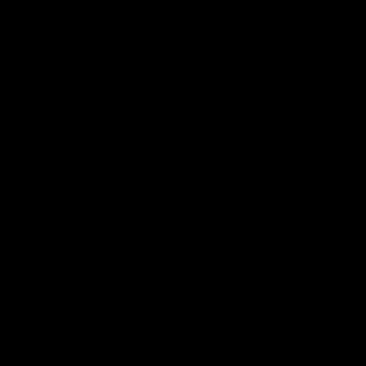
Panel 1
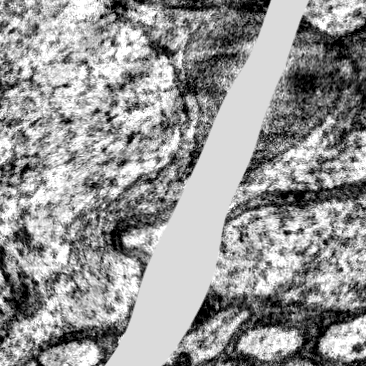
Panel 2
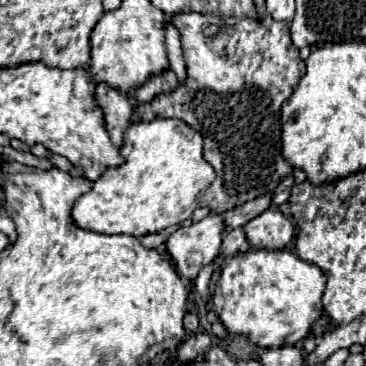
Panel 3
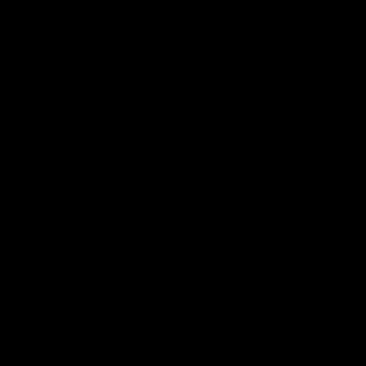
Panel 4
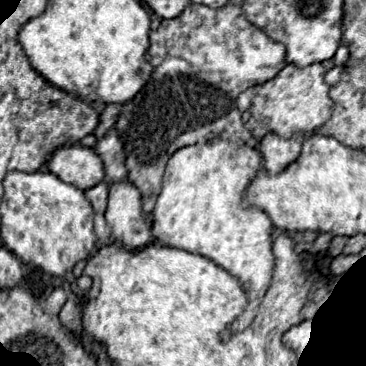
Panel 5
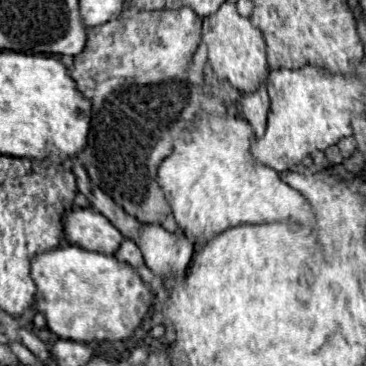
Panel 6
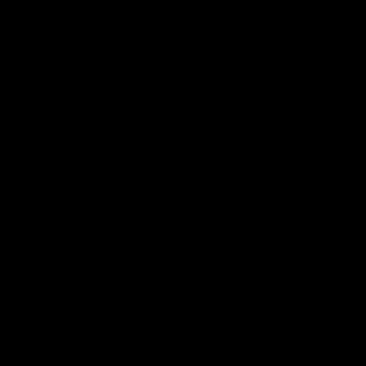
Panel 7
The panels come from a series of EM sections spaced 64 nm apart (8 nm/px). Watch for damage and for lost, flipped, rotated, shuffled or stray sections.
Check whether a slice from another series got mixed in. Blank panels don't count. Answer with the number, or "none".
2

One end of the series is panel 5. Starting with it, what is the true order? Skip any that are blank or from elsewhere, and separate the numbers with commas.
5, 6, 3

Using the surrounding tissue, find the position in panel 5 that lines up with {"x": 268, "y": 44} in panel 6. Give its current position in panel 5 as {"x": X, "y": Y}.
{"x": 332, "y": 114}

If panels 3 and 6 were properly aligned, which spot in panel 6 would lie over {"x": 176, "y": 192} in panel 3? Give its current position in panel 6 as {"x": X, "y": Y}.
{"x": 193, "y": 187}

